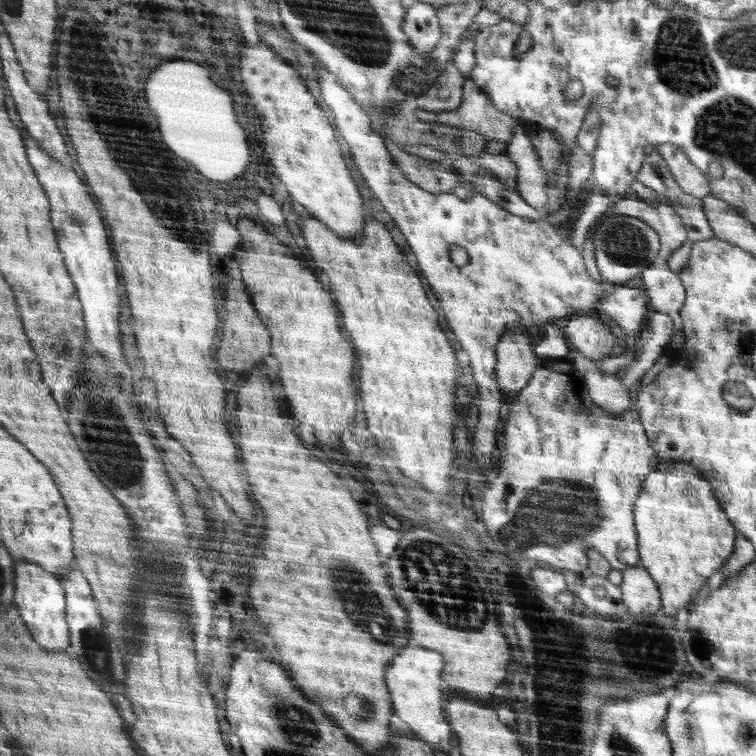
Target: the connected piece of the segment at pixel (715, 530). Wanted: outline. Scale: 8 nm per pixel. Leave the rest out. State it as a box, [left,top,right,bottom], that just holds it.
[636,462,736,615]

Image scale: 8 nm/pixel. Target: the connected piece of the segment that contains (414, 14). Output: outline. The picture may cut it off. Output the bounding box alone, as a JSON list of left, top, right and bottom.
[402,3,442,54]

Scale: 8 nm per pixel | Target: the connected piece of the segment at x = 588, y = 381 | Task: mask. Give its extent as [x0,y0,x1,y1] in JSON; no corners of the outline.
[566,346,629,415]

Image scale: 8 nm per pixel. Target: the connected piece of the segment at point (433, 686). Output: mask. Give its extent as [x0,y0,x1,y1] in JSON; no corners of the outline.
[388,648,452,746]

